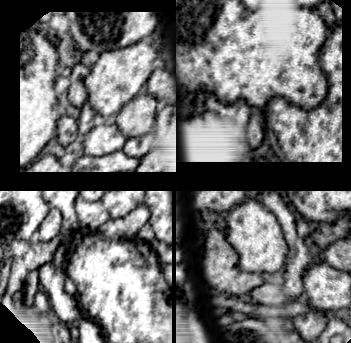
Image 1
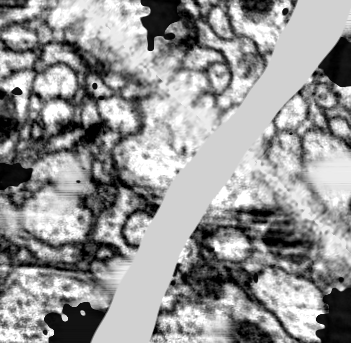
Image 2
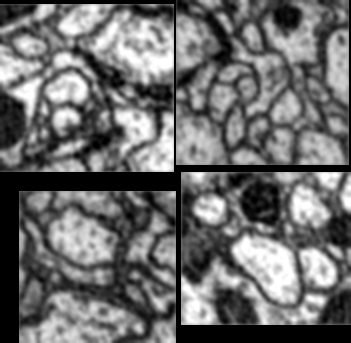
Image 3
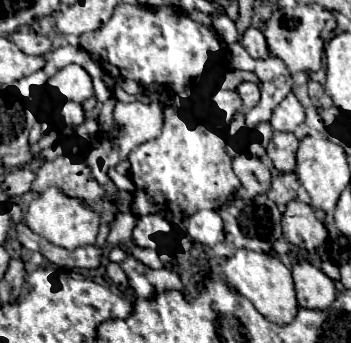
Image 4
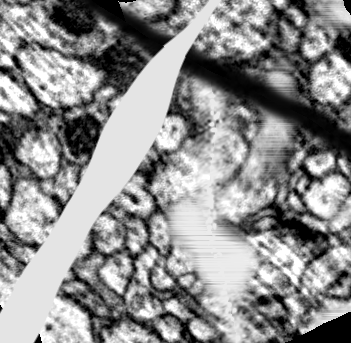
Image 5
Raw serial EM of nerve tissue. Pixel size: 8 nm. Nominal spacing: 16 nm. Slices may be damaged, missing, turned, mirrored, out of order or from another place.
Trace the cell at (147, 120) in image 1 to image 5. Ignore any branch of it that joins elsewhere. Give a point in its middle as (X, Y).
(108, 236)

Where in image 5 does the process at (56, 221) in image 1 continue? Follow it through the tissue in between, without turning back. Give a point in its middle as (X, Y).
(170, 329)

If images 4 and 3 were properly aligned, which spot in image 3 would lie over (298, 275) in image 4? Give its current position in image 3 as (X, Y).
(303, 256)

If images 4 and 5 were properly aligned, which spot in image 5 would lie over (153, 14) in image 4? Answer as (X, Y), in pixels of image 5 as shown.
(261, 294)

